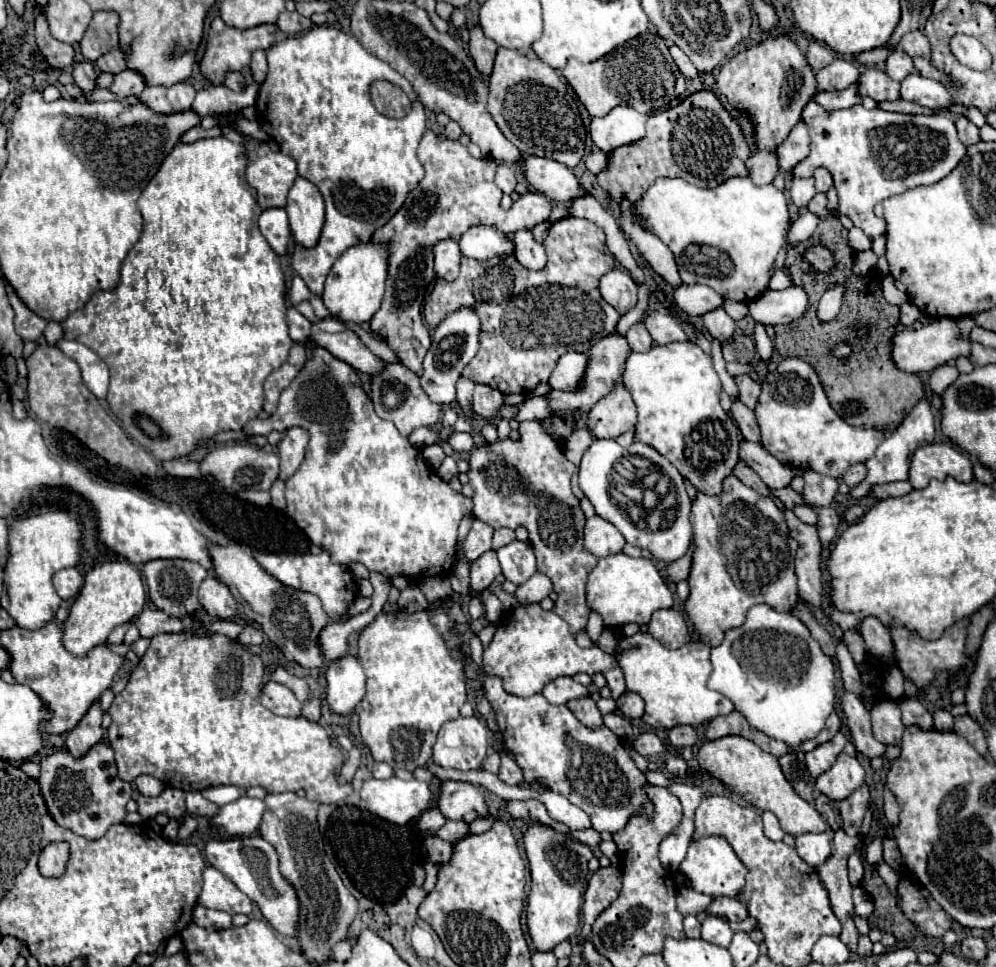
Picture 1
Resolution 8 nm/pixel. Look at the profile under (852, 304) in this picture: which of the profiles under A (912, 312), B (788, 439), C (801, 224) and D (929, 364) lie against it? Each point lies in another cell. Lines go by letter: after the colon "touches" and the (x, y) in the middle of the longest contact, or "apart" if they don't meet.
A: touches (899, 316)
B: touches (827, 395)
C: touches (809, 237)
D: touches (895, 362)

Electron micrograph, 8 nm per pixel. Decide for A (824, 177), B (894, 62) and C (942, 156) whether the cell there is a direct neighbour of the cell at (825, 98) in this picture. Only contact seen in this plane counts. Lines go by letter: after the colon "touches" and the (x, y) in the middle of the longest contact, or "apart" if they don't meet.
A: apart
B: apart
C: touches (834, 110)

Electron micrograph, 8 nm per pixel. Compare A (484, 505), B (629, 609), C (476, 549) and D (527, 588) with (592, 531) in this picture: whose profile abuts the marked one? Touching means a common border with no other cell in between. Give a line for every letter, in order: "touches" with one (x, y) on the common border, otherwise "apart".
A: touches (583, 541)
B: touches (609, 554)
C: apart
D: apart

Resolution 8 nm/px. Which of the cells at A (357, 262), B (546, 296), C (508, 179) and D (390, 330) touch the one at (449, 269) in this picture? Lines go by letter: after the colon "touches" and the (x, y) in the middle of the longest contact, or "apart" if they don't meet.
A: apart
B: touches (457, 275)
C: apart
D: touches (433, 253)

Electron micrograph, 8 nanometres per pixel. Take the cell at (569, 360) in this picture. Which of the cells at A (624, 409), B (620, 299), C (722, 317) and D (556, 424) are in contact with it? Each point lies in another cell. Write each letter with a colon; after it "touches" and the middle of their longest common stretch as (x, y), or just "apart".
A: apart
B: apart
C: apart
D: apart

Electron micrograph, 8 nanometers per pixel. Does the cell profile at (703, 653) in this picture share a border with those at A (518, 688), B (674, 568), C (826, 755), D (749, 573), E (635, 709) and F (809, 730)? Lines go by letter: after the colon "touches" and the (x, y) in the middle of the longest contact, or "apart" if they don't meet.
A: touches (621, 670)
B: apart
C: apart
D: touches (703, 642)
E: touches (641, 698)
F: touches (716, 690)

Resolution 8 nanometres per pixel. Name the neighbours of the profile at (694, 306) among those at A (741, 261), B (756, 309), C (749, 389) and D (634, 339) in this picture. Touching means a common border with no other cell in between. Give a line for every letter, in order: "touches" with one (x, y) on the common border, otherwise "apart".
A: touches (707, 286)
B: apart
C: apart
D: apart

